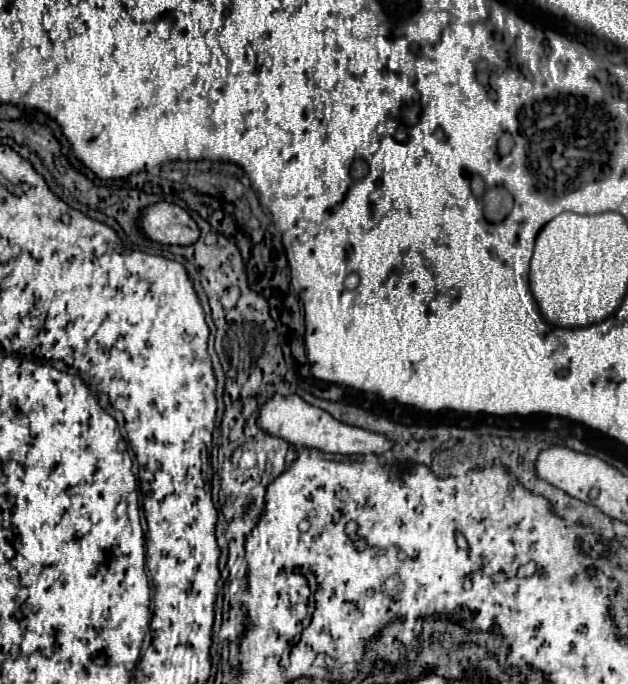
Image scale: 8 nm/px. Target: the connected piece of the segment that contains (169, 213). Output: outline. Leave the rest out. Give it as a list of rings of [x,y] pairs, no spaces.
[[[158,202],[144,210],[144,218],[140,220],[144,234],[160,244],[176,244],[190,246],[200,238],[198,224],[190,218],[190,214],[168,202]]]

